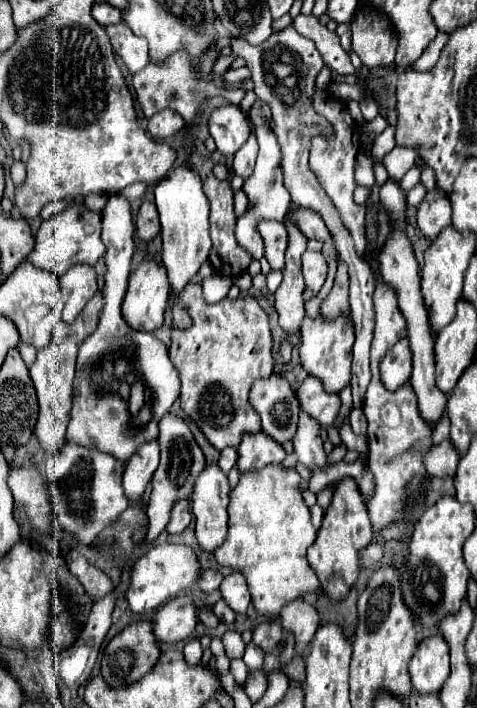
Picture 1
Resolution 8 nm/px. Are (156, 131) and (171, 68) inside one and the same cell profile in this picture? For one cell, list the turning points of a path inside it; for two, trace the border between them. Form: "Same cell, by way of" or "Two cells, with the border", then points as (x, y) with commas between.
Two cells, with the border (148, 119), (151, 118), (153, 114), (156, 114), (157, 112), (160, 112), (164, 109), (171, 109), (177, 113)

